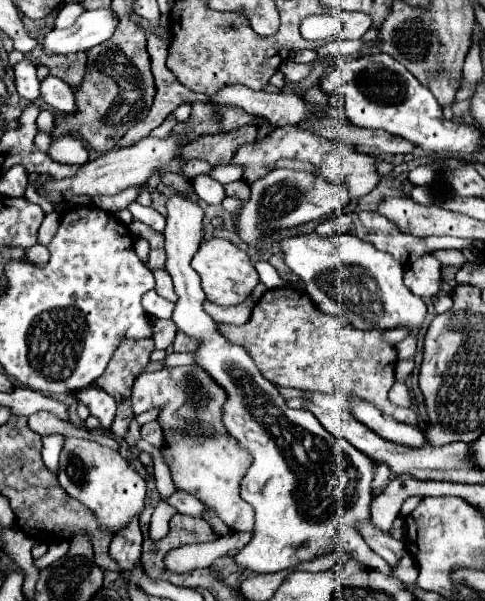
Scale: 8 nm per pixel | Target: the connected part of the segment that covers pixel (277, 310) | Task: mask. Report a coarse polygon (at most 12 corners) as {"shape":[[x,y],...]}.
{"shape":[[270,289],[218,327],[274,385],[342,389],[400,423],[382,329]]}

